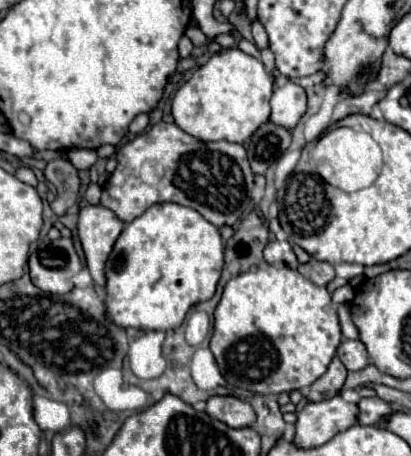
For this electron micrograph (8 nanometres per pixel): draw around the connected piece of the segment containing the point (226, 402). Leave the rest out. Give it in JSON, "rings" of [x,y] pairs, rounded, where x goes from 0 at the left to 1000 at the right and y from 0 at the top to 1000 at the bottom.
{"rings":[[[513,871],[504,879],[504,897],[499,897],[513,914],[523,914],[528,923],[543,923],[547,932],[567,936],[567,941],[591,941],[591,936],[611,936],[620,928],[620,901],[611,897],[611,888],[601,879],[586,879],[577,871]]]}

